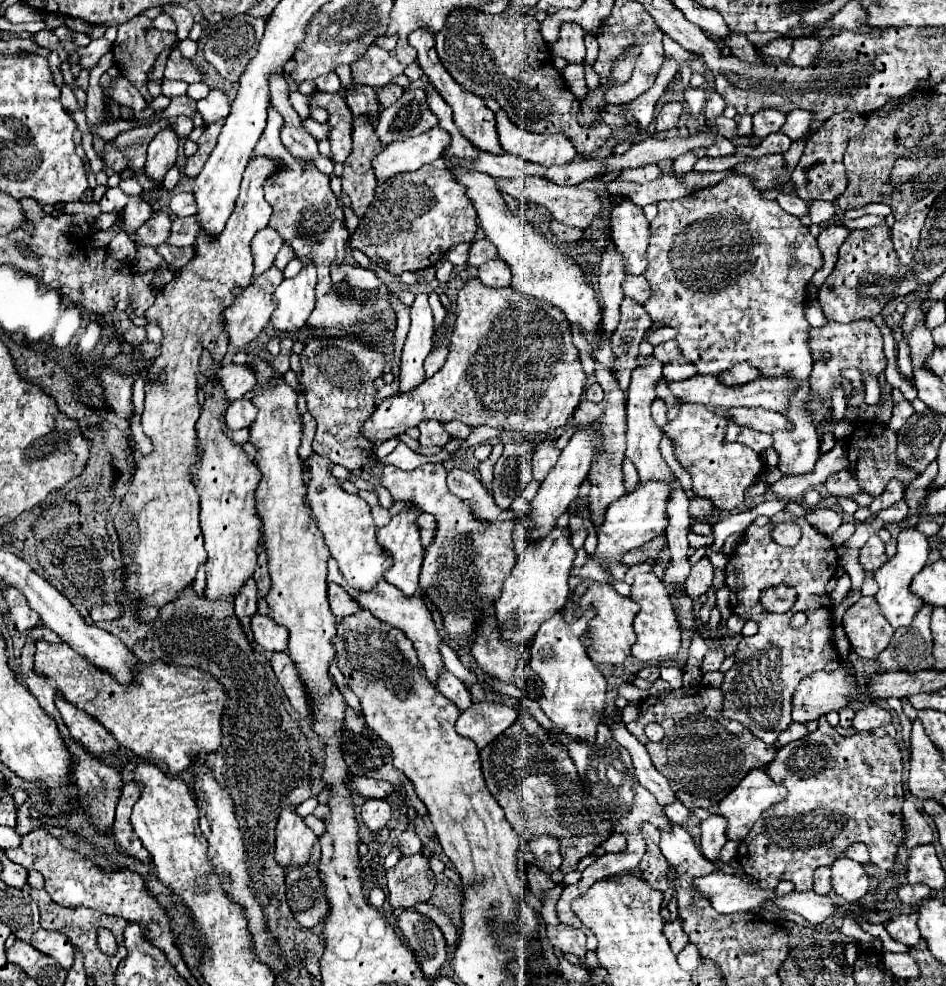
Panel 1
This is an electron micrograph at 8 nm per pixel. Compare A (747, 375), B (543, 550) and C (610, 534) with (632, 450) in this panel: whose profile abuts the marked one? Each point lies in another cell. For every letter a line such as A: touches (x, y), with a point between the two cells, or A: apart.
A: apart
B: apart
C: touches (657, 478)

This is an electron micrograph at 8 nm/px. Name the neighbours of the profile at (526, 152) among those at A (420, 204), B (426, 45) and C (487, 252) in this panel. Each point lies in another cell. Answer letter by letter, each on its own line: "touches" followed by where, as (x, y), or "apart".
A: apart
B: touches (497, 134)
C: apart

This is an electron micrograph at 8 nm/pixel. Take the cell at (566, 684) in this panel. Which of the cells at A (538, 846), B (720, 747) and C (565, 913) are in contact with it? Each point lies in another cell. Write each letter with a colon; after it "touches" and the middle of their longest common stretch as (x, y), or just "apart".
A: apart
B: apart
C: touches (580, 739)

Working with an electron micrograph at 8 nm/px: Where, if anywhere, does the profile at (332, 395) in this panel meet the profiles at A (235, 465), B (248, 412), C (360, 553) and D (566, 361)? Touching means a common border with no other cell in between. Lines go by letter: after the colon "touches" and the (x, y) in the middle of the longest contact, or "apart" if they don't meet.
A: apart
B: apart
C: touches (324, 456)
D: touches (363, 425)

